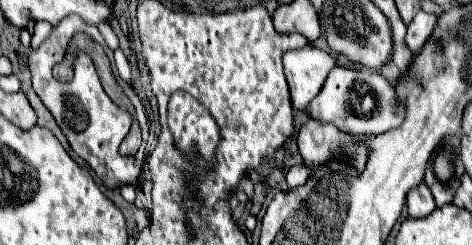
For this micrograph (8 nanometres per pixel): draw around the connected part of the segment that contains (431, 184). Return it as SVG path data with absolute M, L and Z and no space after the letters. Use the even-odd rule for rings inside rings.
M432 163L428 165L428 169L426 169L426 173L424 173L424 183L426 183L428 189L432 191L432 197L434 197L434 201L436 201L438 207L452 203L454 193L456 193L456 185L444 185L444 183L434 175Z

